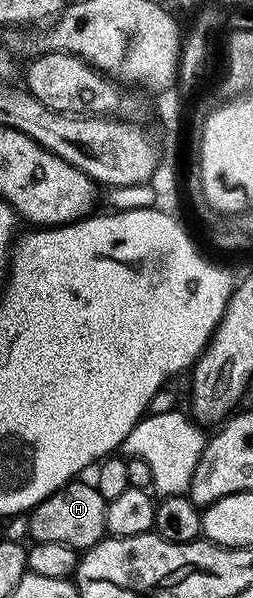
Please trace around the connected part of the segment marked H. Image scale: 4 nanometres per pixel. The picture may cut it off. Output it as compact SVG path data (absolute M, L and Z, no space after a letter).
M73 479L57 493L50 494L41 505L31 510L29 536L36 543L62 543L66 547L83 551L104 540L108 533L106 511L108 502L102 499L95 484L88 485L84 479Z

